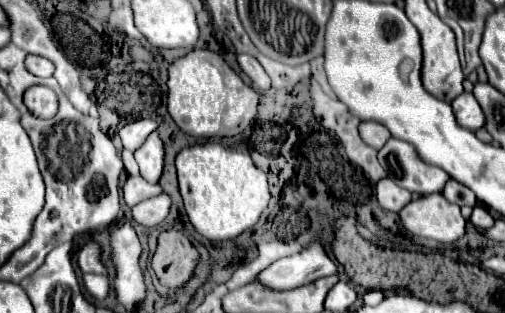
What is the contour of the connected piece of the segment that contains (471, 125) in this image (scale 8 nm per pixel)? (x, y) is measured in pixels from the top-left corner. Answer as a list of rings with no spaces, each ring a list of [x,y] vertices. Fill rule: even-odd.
[[[464,91],[462,95],[458,95],[452,101],[452,109],[454,109],[454,115],[462,127],[466,127],[470,131],[478,131],[484,127],[484,121],[486,121],[484,113],[472,93]]]

